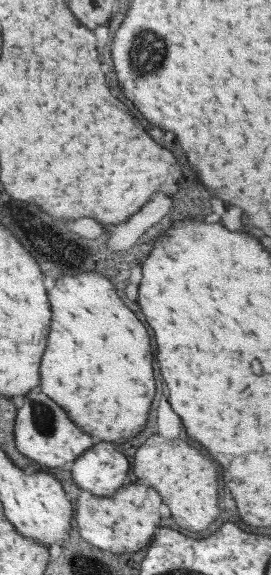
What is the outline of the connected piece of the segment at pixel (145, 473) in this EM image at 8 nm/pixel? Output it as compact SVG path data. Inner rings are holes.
M154 433L135 452L133 471L139 484L152 487L162 497L162 503L169 507L171 516L181 529L203 533L219 517L217 467L189 443L181 439L169 441Z

